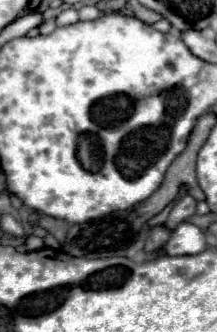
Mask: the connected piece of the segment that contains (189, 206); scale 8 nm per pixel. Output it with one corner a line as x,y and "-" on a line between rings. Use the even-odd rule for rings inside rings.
186,194
186,196
182,196
182,198
176,202
176,206
172,208
172,212
168,214
166,226
168,226
170,230
174,230
174,226
178,226
178,224
184,222
186,218
190,218
194,212
196,212
196,200
194,200
190,194

